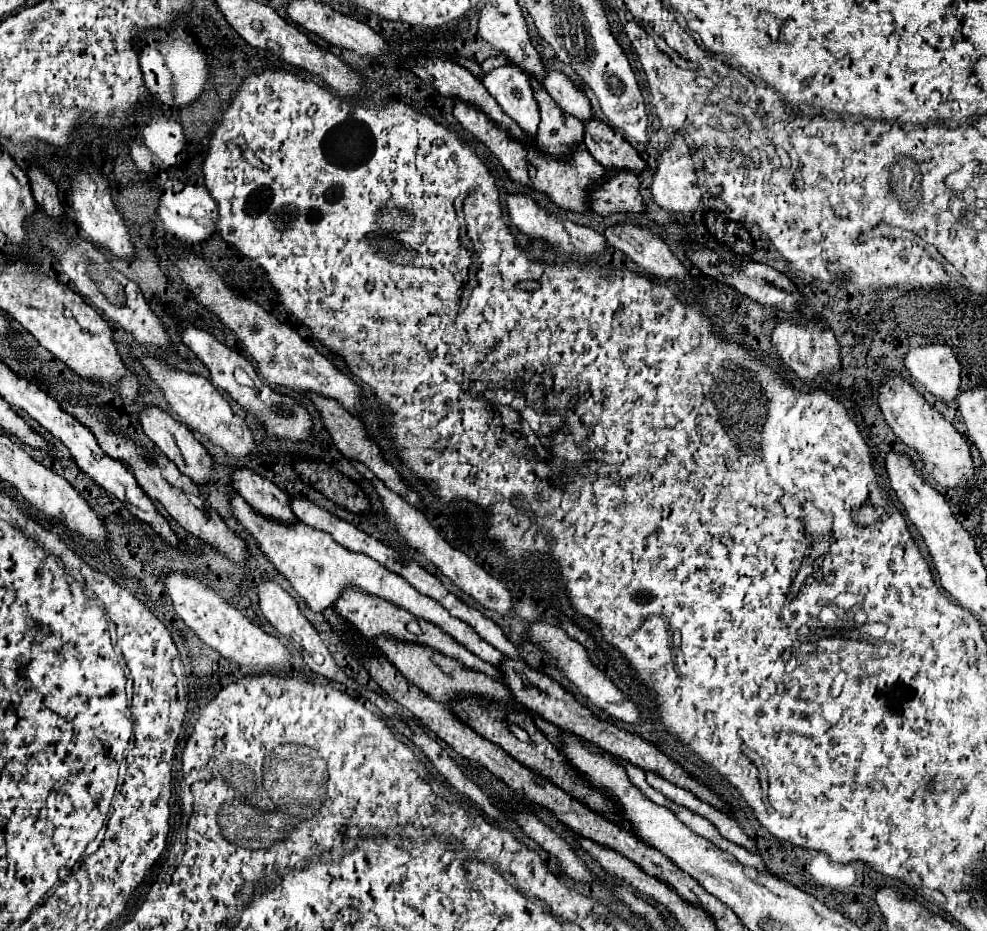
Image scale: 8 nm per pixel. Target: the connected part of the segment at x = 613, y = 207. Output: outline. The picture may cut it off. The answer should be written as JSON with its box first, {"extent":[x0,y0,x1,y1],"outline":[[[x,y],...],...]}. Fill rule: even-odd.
{"extent":[591,171,645,217],"outline":[[[609,171],[607,183],[591,193],[591,209],[601,217],[611,217],[613,213],[645,213],[645,201],[641,195],[641,181],[631,171]]]}

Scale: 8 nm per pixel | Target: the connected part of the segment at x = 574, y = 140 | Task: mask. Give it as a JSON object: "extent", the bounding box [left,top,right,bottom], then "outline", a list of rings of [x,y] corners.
{"extent":[531,79,583,159],"outline":[[[531,79],[531,87],[541,109],[541,123],[535,137],[539,149],[551,155],[553,159],[571,157],[583,143],[583,123],[579,123],[571,115],[565,115],[553,103],[553,99],[547,95],[541,83]]]}

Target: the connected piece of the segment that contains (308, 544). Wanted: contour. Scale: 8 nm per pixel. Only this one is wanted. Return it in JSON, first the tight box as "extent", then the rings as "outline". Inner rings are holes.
{"extent":[231,495,503,667],"outline":[[[241,495],[231,497],[231,507],[235,517],[241,521],[241,525],[249,529],[251,535],[257,539],[261,551],[291,581],[293,589],[307,601],[307,605],[315,613],[321,613],[325,607],[335,603],[335,599],[339,599],[339,595],[343,593],[343,587],[363,587],[363,591],[367,591],[369,595],[381,595],[381,599],[391,599],[391,603],[403,607],[405,611],[411,611],[411,615],[439,625],[447,635],[451,635],[457,643],[467,647],[479,659],[495,667],[499,667],[499,663],[503,661],[501,653],[495,647],[491,647],[485,639],[481,639],[469,625],[463,625],[461,619],[449,615],[449,611],[443,605],[439,605],[435,599],[421,595],[401,575],[391,573],[381,563],[375,563],[371,557],[341,547],[337,541],[333,541],[329,533],[313,529],[305,523],[295,523],[289,527],[281,523],[271,523],[269,519],[257,515]]]}

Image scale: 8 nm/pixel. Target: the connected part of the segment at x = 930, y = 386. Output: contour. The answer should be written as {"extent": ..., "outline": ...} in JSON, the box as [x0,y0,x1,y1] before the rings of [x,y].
{"extent":[905,345,961,405],"outline":[[[921,345],[909,349],[905,367],[915,383],[919,383],[935,399],[951,405],[961,395],[961,365],[947,345]]]}

